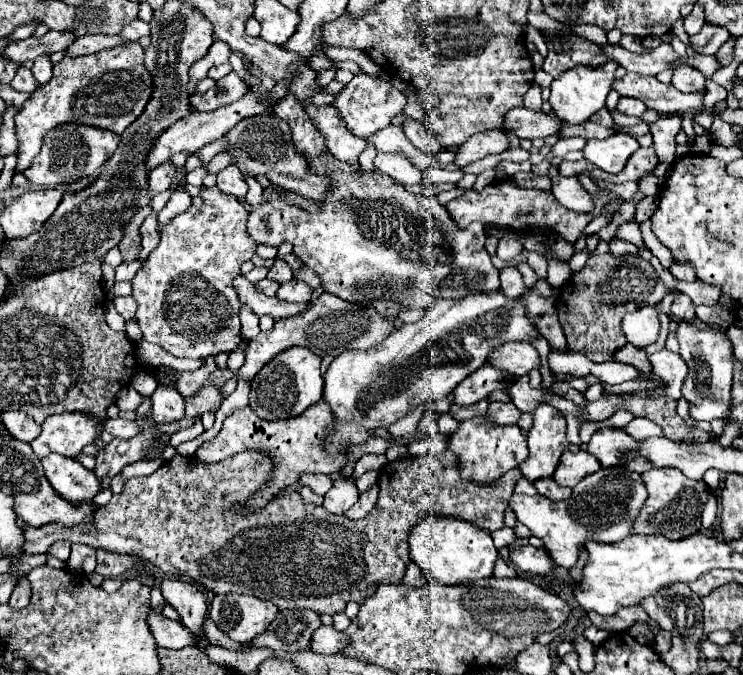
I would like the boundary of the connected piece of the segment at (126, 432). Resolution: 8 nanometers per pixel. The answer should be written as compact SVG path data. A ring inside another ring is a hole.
M105 418L103 430L109 432L113 438L125 438L125 440L133 438L139 432L139 428L137 428L135 422L123 420L123 418Z

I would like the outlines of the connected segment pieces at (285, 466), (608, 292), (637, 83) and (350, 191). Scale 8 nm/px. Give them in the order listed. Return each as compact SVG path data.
M319 400L307 412L303 412L303 416L295 416L291 420L271 420L271 422L255 416L255 412L249 406L245 406L225 418L223 430L213 439L203 442L197 448L195 458L209 464L220 462L245 450L269 452L273 456L273 464L275 464L271 484L267 488L261 488L249 500L249 508L263 508L283 488L295 484L303 472L333 474L333 472L343 470L349 464L349 456L351 456L349 452L347 452L347 456L327 456L327 452L323 452L323 436L327 436L325 426L329 422L331 422L331 408L327 408L327 404L323 404L323 400Z
M599 242L595 254L587 260L585 268L581 272L573 274L571 280L565 286L561 286L561 290L559 290L557 310L559 310L559 322L561 322L565 336L567 336L567 348L587 354L593 362L611 360L613 352L617 352L619 346L623 346L627 342L623 336L623 330L621 330L623 316L627 312L635 312L641 306L655 306L671 292L677 292L677 290L667 288L663 284L663 280L659 278L659 274L655 272L655 268L651 266L649 260L645 260L641 256L617 256L615 258L615 256L611 256L609 244Z
M627 72L623 78L617 78L611 84L611 90L617 90L621 96L639 98L647 104L647 108L659 112L681 112L701 108L705 98L705 92L683 94L673 86L661 84L655 76L639 76L635 72Z
M331 154L327 156L319 156L315 160L311 160L311 166L309 170L313 174L323 174L323 176L329 176L337 186L333 190L327 192L327 198L321 204L321 212L319 214L311 214L311 212L305 212L297 206L289 206L285 204L281 198L279 198L279 192L273 190L273 188L265 188L265 198L269 202L265 202L263 206L255 206L253 212L249 214L249 222L247 222L247 232L249 236L255 240L255 242L261 242L261 244L267 244L267 246L279 246L283 240L291 242L293 244L293 254L309 268L313 268L321 280L323 280L323 290L337 296L337 298L343 298L347 302L355 302L355 304L361 304L361 306L373 306L383 318L387 320L397 320L399 312L403 310L411 310L411 308L431 308L433 304L433 298L447 298L447 300L457 300L457 298L463 298L467 296L467 292L497 292L499 290L499 270L493 266L491 262L491 256L487 254L485 250L485 226L475 222L471 224L467 230L461 230L457 228L455 220L451 220L451 216L447 214L445 206L441 206L437 200L433 198L427 198L423 194L411 194L403 188L403 184L399 184L397 180L391 180L387 174L383 172L375 172L375 174L369 174L361 168L351 168L343 162L339 162L337 158L333 158Z

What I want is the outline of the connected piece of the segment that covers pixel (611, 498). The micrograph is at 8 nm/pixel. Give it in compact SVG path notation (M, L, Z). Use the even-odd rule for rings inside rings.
M601 468L599 472L585 476L573 488L571 498L565 502L553 502L541 494L513 494L509 506L515 512L517 520L525 524L533 532L533 536L545 542L551 560L559 566L571 568L579 556L579 548L587 538L597 542L619 542L627 538L633 520L645 504L645 498L647 490L637 472L627 474L627 470L623 468ZM615 518L623 518L619 524L615 524L615 528L599 528L601 524L609 524Z

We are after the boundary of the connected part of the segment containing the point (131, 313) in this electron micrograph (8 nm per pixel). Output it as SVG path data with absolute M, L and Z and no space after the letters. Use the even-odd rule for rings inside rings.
M125 296L125 298L115 298L113 300L113 306L115 306L115 310L129 322L129 320L133 320L135 318L135 310L137 310L137 304L135 304L135 300L131 298L131 296Z

